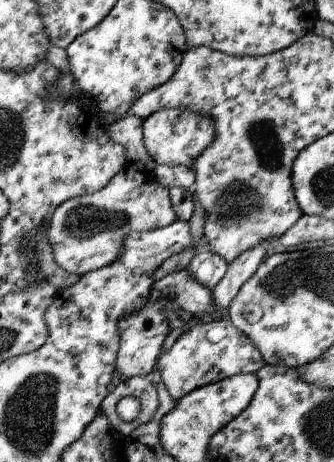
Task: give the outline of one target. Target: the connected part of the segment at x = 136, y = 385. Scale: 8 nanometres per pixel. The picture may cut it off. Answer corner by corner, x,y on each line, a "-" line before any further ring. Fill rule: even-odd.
133,376
127,379
118,379
109,395
101,399
101,413
109,420
110,426
125,438
138,425
145,423
156,410
158,399
155,384
149,376
-
128,396
138,400
141,407
133,419
126,422
115,411
115,406
120,399

